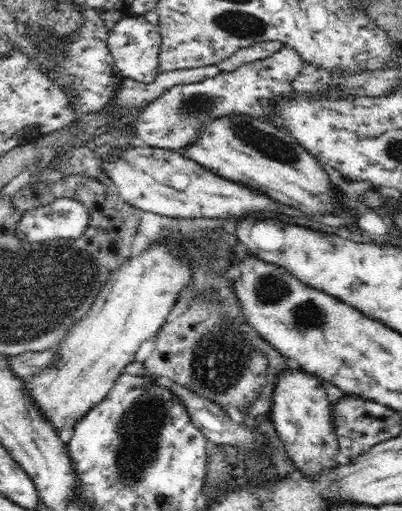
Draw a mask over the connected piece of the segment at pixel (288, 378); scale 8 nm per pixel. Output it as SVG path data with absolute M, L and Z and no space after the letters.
M288 369L277 375L270 418L286 453L299 470L307 477L315 477L321 471L337 467L335 455L339 451L336 432L331 428L331 405L322 380L303 369Z

